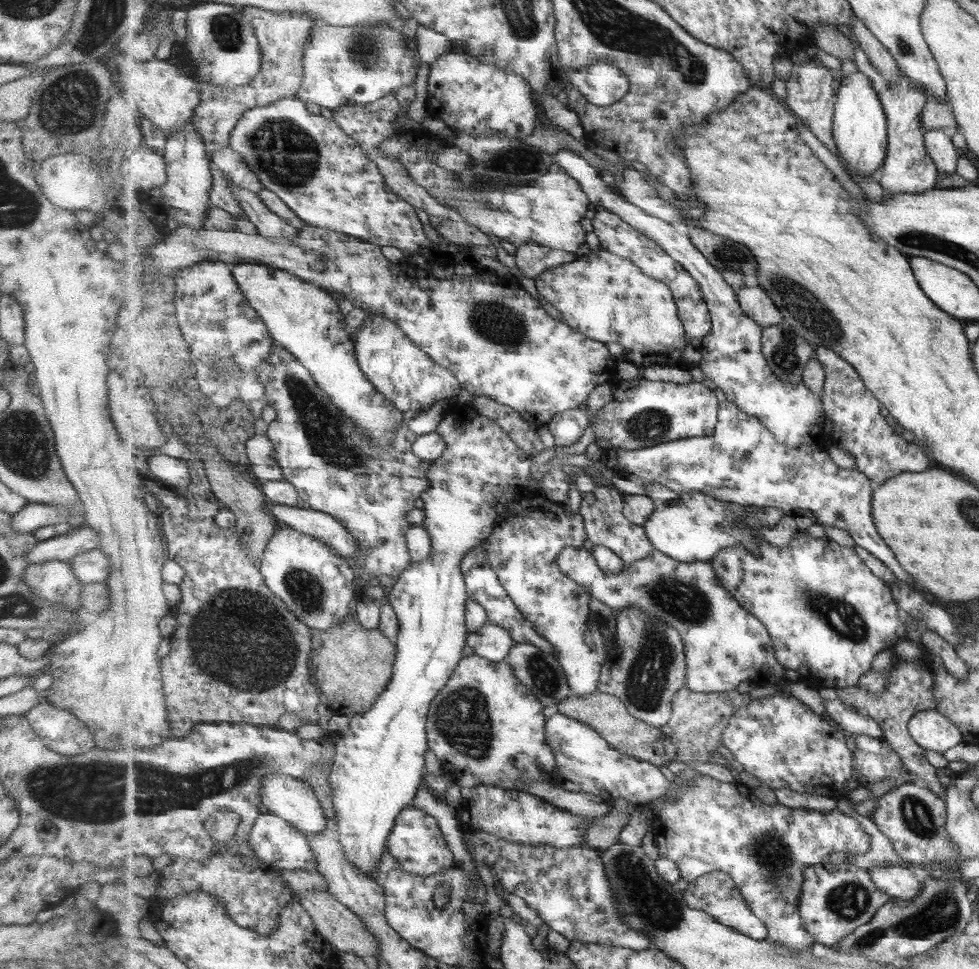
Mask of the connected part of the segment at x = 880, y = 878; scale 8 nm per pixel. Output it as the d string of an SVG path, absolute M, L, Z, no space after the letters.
M907 866L875 867L871 874L875 884L892 898L915 899L922 893L924 887L923 881L919 882L919 878L908 870Z

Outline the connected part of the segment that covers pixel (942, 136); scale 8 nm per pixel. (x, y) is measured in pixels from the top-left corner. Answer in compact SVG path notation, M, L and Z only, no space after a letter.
M940 128L926 131L926 147L930 157L938 165L939 172L956 173L962 152L955 147L951 136L947 136Z

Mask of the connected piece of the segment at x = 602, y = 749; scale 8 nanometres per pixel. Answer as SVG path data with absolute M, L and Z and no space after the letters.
M562 713L548 717L546 738L558 764L557 776L560 780L554 778L554 784L571 792L585 792L605 800L620 799L629 801L631 806L642 806L664 797L672 788L660 766L618 752L601 733L582 721L574 720L574 717Z

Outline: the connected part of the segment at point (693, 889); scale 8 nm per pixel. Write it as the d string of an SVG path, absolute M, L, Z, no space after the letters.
M719 870L709 872L689 883L683 892L684 899L689 906L708 912L721 924L726 924L747 936L754 937L755 940L768 939L768 926L751 910L746 897L742 895L738 884L730 874Z

